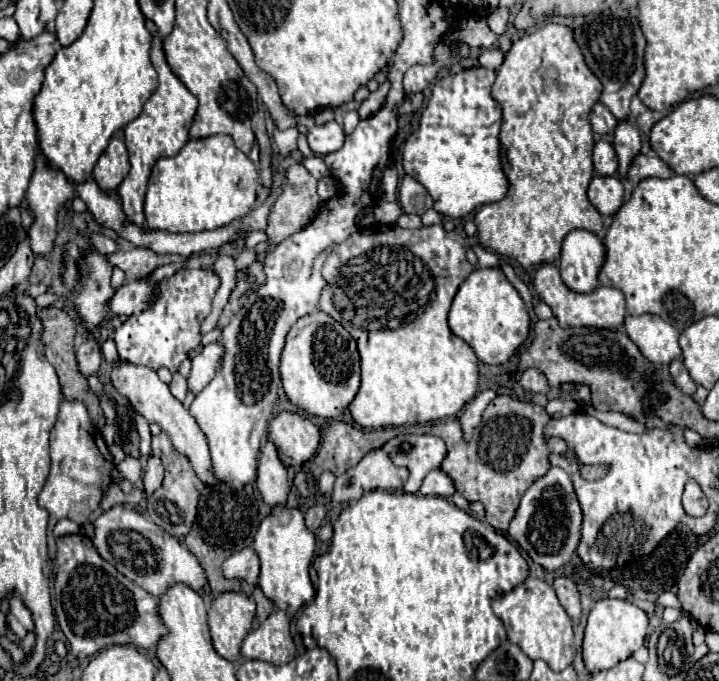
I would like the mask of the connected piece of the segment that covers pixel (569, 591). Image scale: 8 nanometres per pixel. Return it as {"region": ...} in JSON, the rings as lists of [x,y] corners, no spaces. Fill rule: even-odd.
{"region":[[[557,576],[553,580],[553,588],[555,588],[555,594],[557,594],[561,606],[567,610],[571,620],[577,624],[579,616],[581,616],[581,602],[579,602],[577,584],[565,576]]]}

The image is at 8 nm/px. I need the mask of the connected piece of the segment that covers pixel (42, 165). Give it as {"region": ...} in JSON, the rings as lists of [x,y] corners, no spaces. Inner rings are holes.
{"region":[[[37,152],[37,158],[35,158],[35,170],[33,170],[33,176],[31,176],[31,182],[29,182],[29,188],[27,188],[27,204],[29,204],[29,210],[33,214],[33,224],[29,228],[29,242],[31,242],[31,250],[35,254],[47,254],[51,252],[53,248],[53,240],[55,240],[55,232],[57,232],[57,214],[59,214],[59,208],[75,194],[75,186],[73,182],[69,182],[63,172],[59,172],[57,168],[49,166],[47,158],[43,156],[43,152]]]}

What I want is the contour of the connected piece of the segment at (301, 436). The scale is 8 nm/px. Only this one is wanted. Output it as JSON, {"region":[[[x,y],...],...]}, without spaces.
{"region":[[[279,412],[269,422],[269,440],[275,444],[285,466],[301,468],[315,456],[321,442],[321,432],[303,414]]]}

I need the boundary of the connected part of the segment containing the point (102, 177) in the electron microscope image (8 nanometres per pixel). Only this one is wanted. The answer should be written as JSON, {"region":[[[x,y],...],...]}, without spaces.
{"region":[[[111,138],[109,146],[97,160],[93,168],[93,180],[103,190],[115,190],[123,178],[129,174],[129,160],[127,160],[127,148],[121,138]]]}

